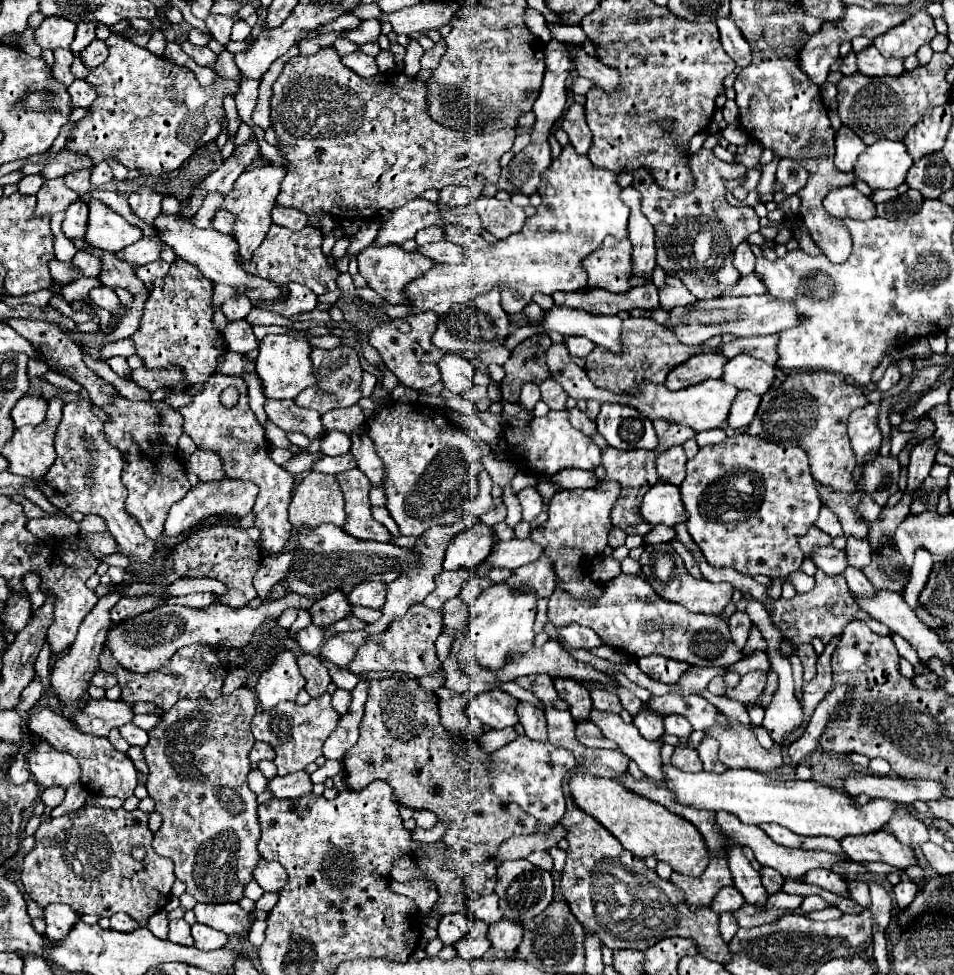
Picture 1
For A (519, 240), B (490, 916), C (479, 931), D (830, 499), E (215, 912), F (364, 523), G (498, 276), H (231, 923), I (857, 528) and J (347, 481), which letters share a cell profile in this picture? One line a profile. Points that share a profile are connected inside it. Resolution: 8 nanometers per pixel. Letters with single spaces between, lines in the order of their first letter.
A G
B
C
D I
E H
F J

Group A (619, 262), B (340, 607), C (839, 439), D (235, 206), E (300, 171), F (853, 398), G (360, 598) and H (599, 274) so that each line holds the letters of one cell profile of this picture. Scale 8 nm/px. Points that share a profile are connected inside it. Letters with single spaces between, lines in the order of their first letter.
A H
B
C F
D
E
G

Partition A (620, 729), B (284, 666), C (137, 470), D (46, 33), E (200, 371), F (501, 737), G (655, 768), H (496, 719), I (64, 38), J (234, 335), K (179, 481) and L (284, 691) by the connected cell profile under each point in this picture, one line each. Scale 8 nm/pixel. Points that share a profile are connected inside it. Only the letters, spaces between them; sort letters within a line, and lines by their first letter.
A G
B L
C K
D I
E
F
H
J

